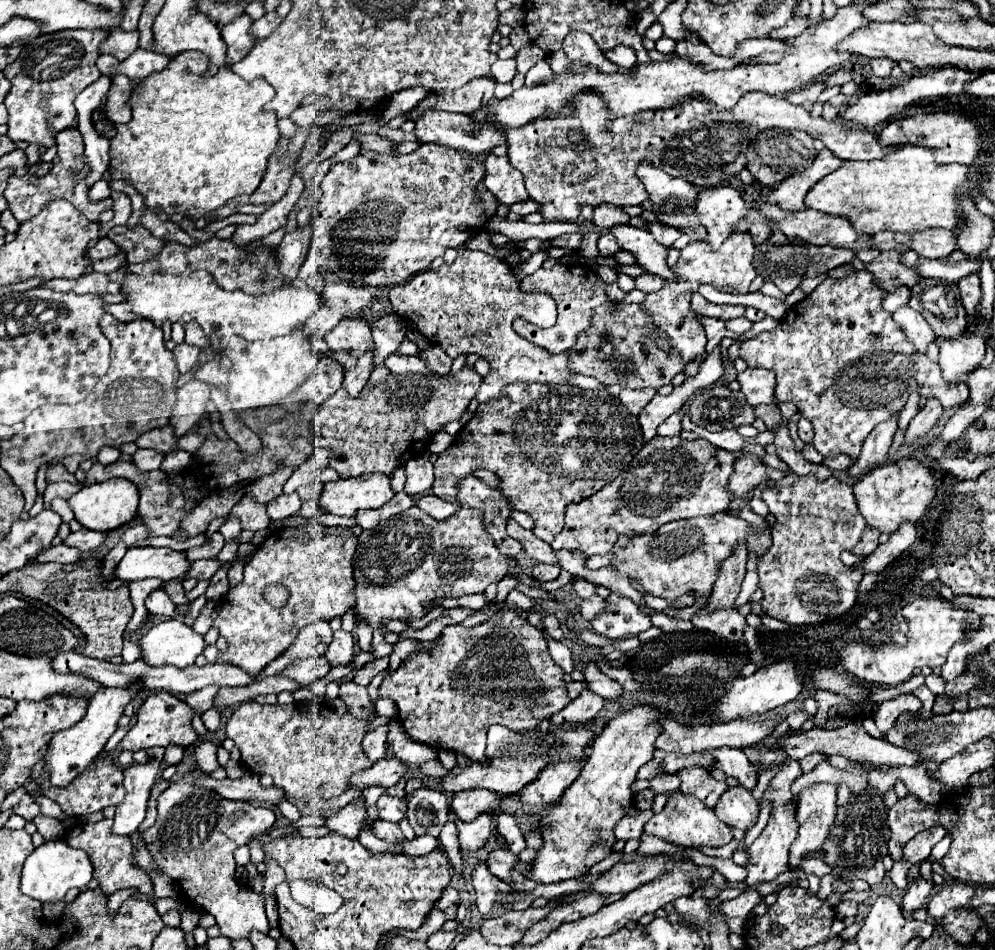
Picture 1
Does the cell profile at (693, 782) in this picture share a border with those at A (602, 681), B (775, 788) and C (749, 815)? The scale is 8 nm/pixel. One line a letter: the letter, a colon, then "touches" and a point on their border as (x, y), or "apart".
A: apart
B: apart
C: touches (719, 797)

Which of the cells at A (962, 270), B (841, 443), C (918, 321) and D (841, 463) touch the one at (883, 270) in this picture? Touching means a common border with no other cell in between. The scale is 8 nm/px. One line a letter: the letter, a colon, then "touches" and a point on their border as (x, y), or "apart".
A: touches (917, 273)
B: touches (874, 277)
C: apart
D: apart

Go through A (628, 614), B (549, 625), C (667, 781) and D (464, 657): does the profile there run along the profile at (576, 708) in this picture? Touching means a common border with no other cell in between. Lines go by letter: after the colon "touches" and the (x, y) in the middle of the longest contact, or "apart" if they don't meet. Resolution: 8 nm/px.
A: apart
B: apart
C: apart
D: touches (560, 709)

